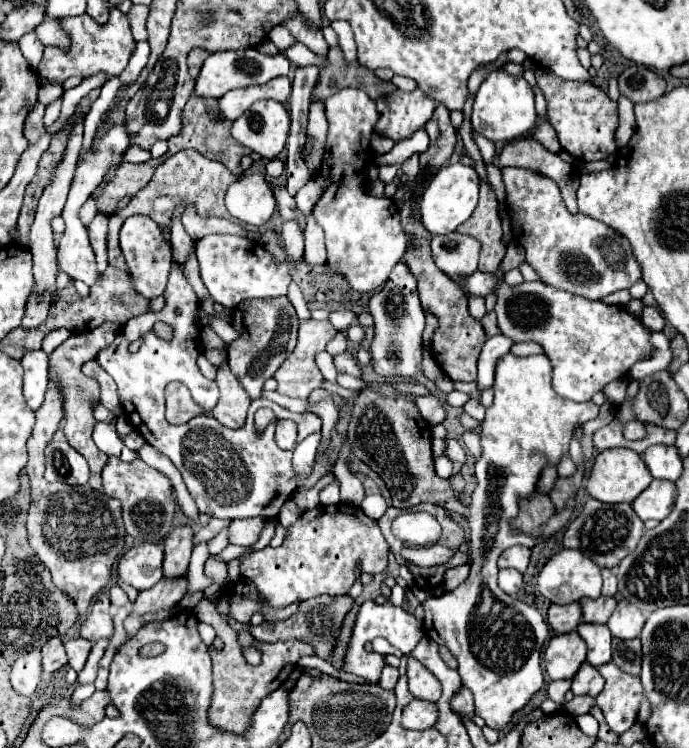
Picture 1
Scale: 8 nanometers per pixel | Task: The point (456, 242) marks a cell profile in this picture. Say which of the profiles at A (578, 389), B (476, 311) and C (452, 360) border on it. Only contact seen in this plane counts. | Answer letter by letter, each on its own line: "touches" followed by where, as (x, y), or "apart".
A: touches (466, 274)
B: apart
C: touches (436, 264)

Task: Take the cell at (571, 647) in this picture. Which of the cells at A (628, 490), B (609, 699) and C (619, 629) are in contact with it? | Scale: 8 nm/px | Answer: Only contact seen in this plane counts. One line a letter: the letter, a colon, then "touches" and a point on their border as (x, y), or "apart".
A: apart
B: apart
C: apart

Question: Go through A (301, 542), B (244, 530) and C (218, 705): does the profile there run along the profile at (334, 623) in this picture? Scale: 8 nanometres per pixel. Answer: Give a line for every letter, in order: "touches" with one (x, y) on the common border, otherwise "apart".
A: touches (323, 595)
B: apart
C: touches (289, 639)

